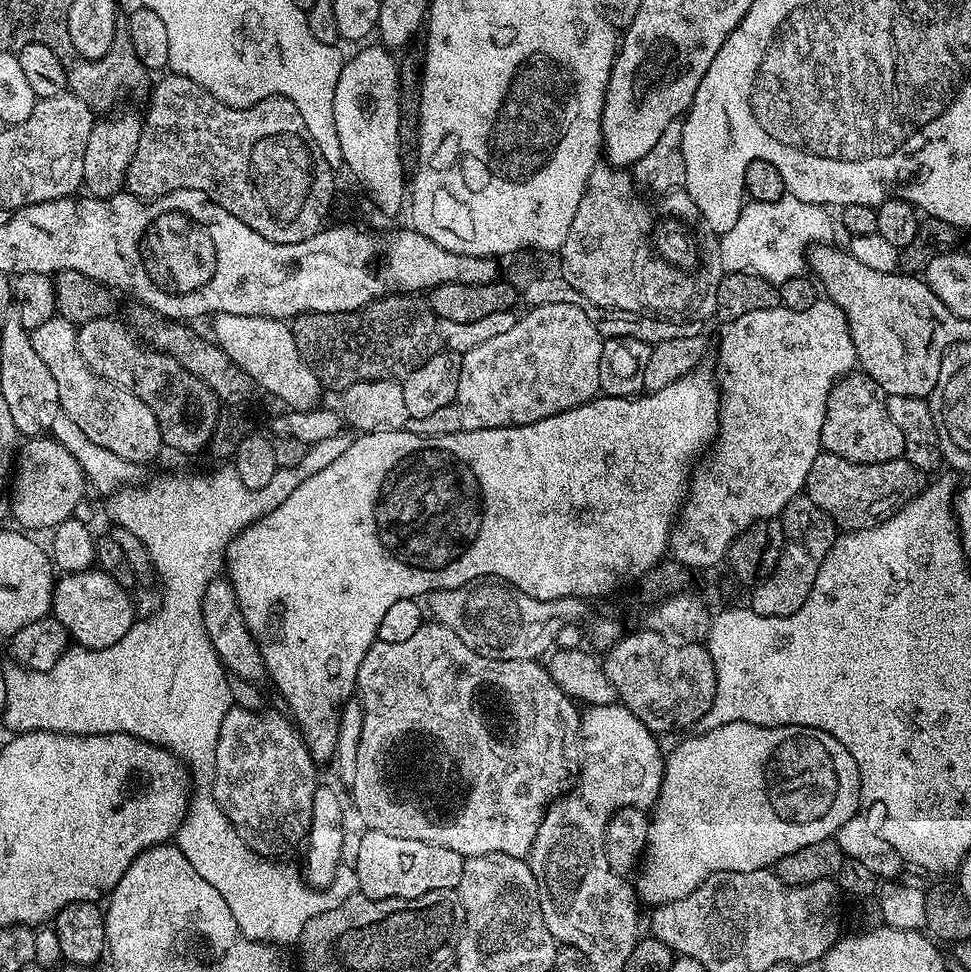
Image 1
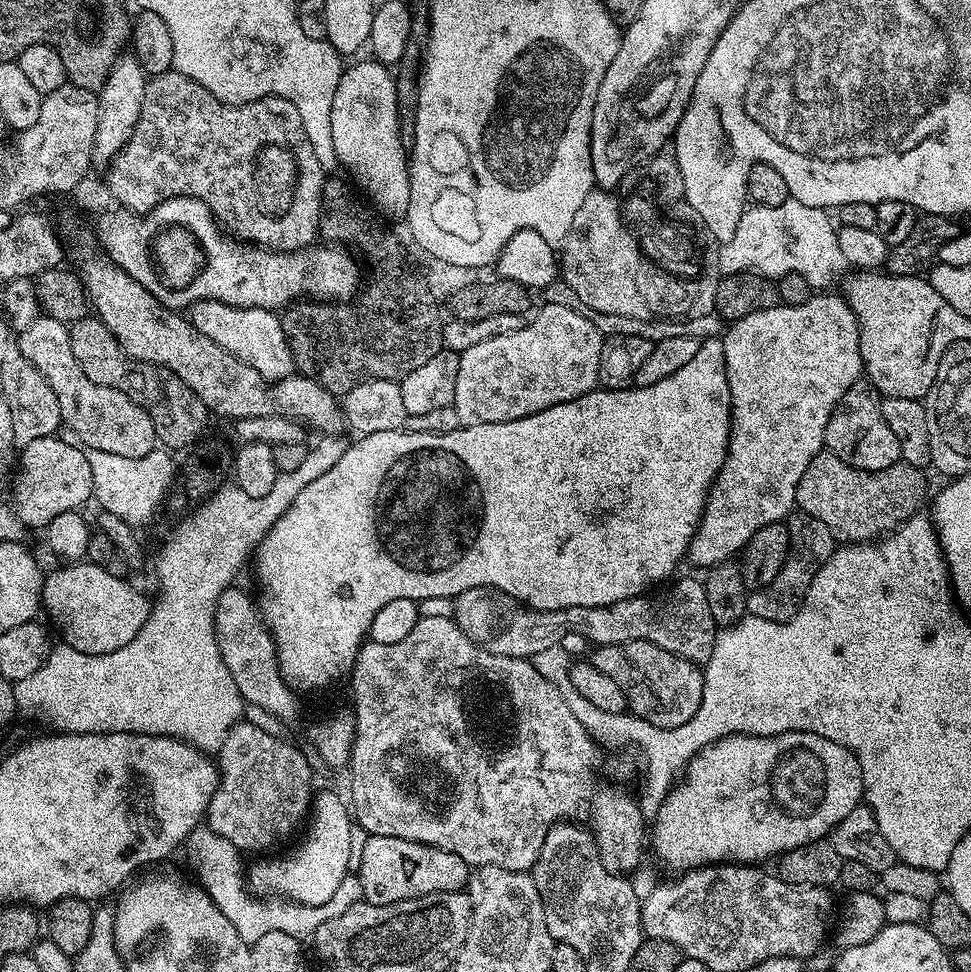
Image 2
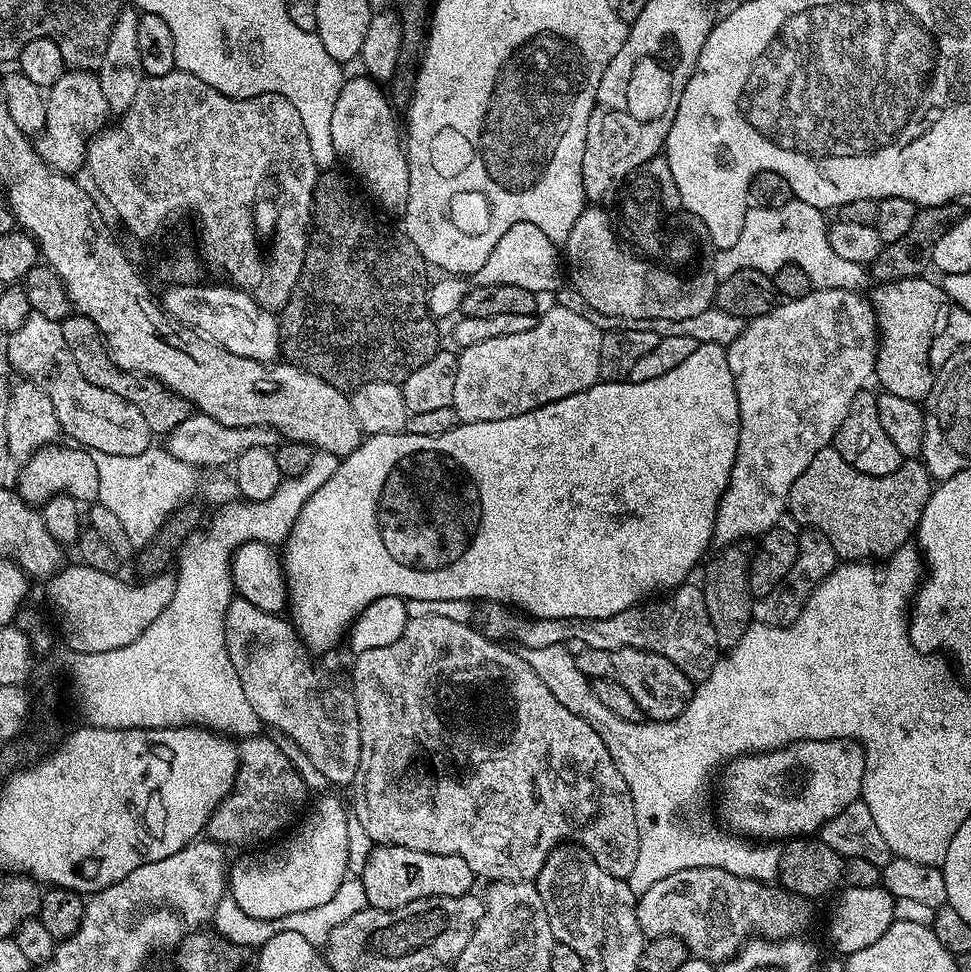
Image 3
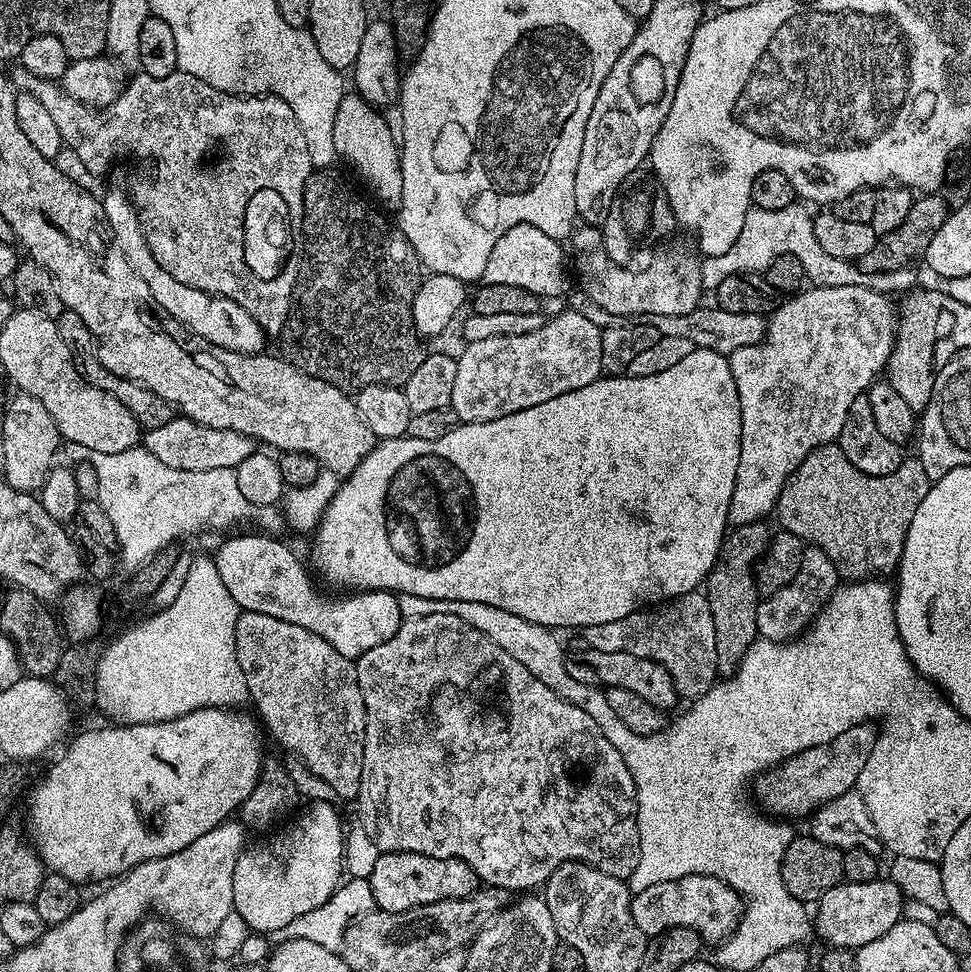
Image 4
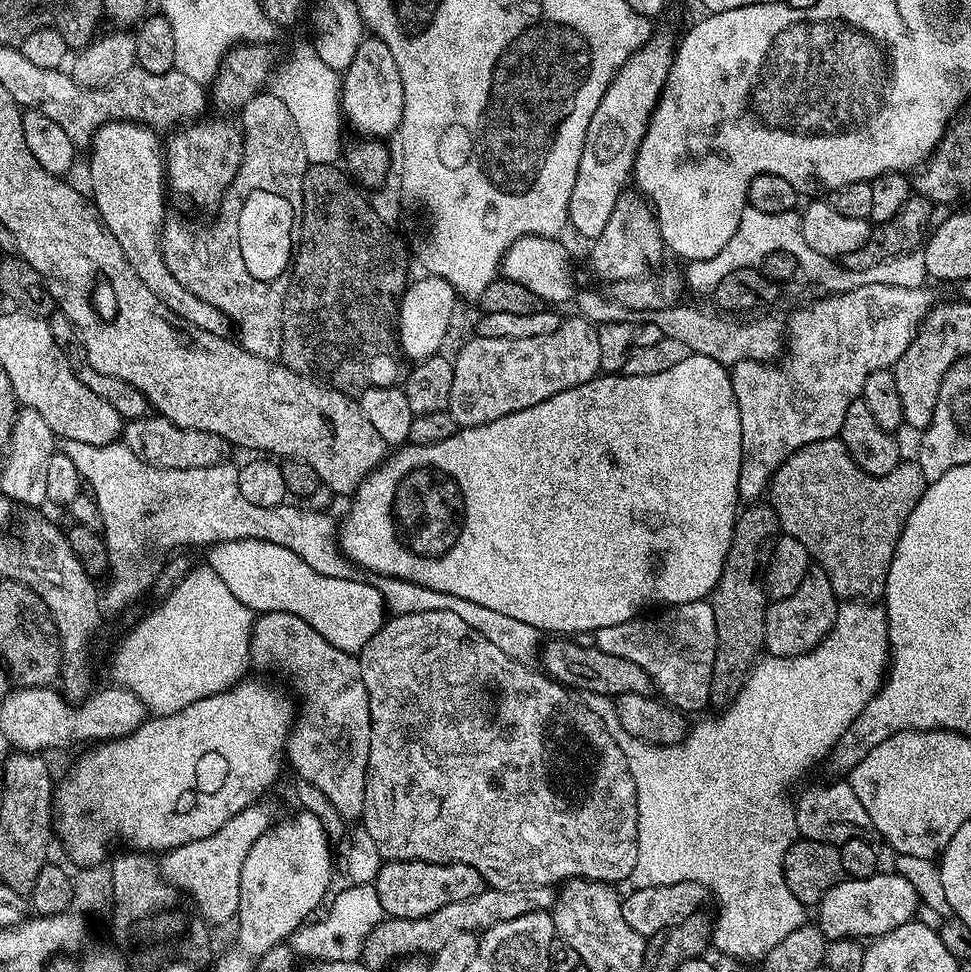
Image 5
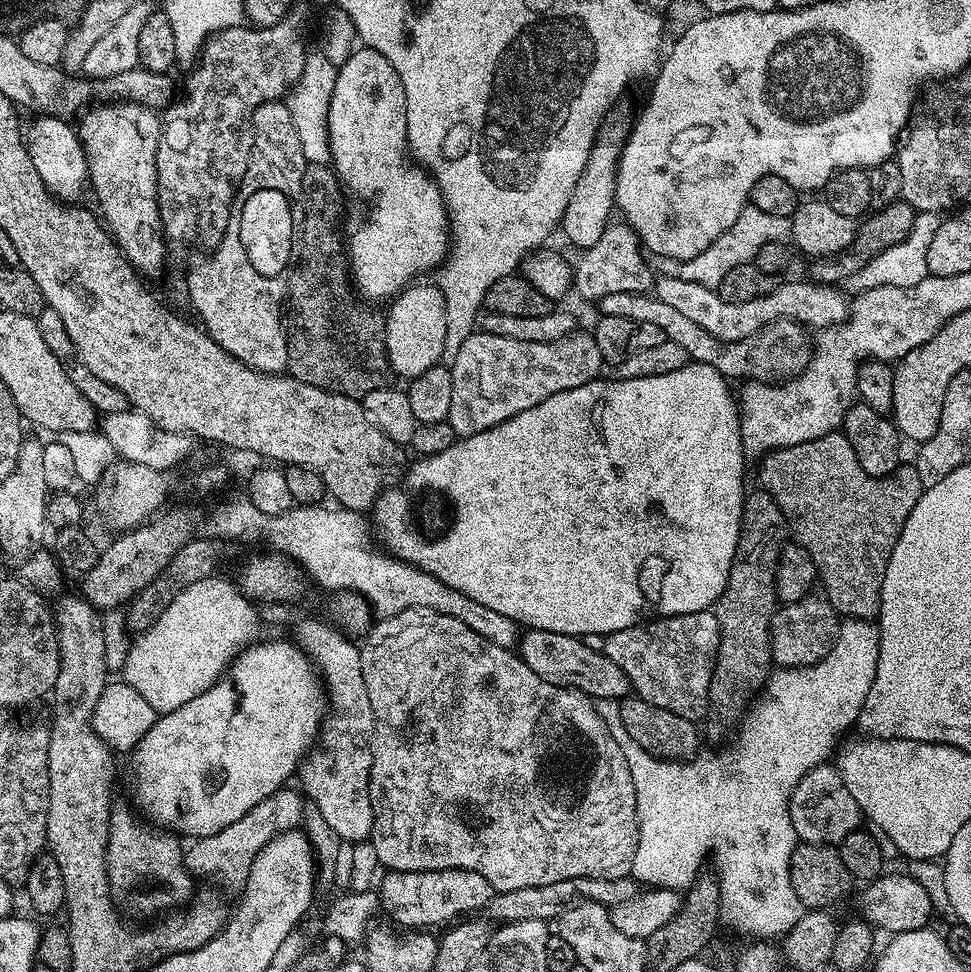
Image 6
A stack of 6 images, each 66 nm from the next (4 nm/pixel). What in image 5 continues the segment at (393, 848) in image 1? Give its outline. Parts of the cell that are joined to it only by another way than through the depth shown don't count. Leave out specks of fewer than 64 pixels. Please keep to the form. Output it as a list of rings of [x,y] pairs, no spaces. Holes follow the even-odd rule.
[[[417,860],[384,862],[378,870],[375,886],[385,917],[393,920],[422,918],[426,914],[434,914],[434,910],[442,910],[442,906],[450,906],[450,902],[466,902],[466,898],[474,898],[474,894],[483,892],[486,887],[482,874],[478,874],[474,866]]]

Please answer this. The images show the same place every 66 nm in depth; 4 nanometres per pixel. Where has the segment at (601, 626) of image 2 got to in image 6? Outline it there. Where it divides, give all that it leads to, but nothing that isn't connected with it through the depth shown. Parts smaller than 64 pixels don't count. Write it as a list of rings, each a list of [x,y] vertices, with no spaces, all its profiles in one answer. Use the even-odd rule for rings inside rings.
[[[709,610],[661,616],[612,632],[605,638],[604,652],[628,676],[635,695],[670,710],[670,714],[700,722],[708,714],[710,678],[719,645],[718,618],[715,611]]]

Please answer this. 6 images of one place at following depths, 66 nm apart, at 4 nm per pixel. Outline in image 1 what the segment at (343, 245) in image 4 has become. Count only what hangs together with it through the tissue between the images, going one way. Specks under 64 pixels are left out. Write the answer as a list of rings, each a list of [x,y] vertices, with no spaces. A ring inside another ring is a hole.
[[[393,294],[383,296],[381,300],[370,302],[365,308],[353,312],[302,312],[291,321],[294,342],[298,354],[312,368],[325,389],[333,388],[336,394],[354,386],[363,380],[403,381],[422,362],[429,360],[433,354],[441,351],[442,341],[436,329],[436,315],[430,310],[427,299],[420,294]]]

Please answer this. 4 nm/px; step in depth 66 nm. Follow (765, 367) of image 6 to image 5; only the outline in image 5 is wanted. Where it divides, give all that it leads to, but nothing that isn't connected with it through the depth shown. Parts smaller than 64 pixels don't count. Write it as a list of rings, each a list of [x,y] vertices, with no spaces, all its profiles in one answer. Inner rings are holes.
[[[577,291],[574,297],[575,311],[594,325],[609,324],[610,322],[650,322],[659,324],[664,335],[674,338],[678,342],[686,342],[689,353],[706,358],[714,358],[719,364],[731,366],[743,360],[762,360],[772,362],[785,351],[786,348],[786,324],[785,321],[777,325],[772,321],[761,321],[748,327],[736,326],[730,318],[723,315],[708,314],[698,308],[687,308],[684,302],[675,308],[658,310],[642,310],[635,312],[621,306],[617,300],[604,296],[600,292]]]

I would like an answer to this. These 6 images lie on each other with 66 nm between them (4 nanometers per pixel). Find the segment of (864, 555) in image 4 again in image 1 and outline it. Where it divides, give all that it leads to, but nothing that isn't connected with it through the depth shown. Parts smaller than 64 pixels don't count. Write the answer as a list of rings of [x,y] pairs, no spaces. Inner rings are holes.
[[[822,450],[818,458],[814,458],[814,466],[810,466],[810,474],[804,483],[804,492],[810,498],[810,502],[821,508],[841,529],[855,530],[872,528],[875,524],[889,520],[899,508],[904,507],[909,500],[914,499],[921,492],[920,479],[922,479],[920,469],[903,458],[877,464],[855,464],[846,458],[838,458],[838,454],[830,454]]]

